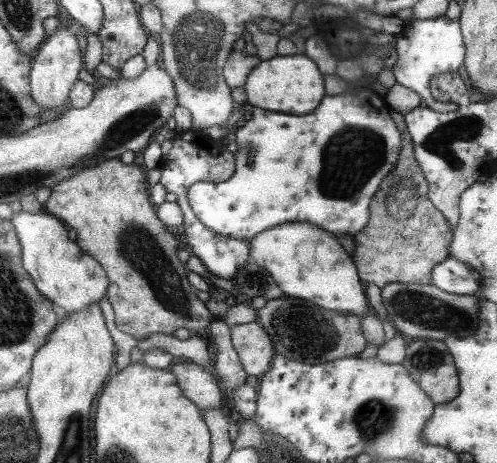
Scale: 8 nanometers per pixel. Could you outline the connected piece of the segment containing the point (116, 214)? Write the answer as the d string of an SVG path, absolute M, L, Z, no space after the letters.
M118 158L88 168L56 186L46 210L60 217L69 228L74 228L78 234L76 241L89 258L100 261L107 269L111 277L107 297L113 304L120 331L139 342L156 333L172 335L179 328L188 329L192 335L207 336L208 324L213 322L212 314L194 294L198 290L188 284L190 278L186 278L186 268L178 260L178 240L166 232L166 226L158 220L156 208L148 198L146 176L138 166L124 164Z

